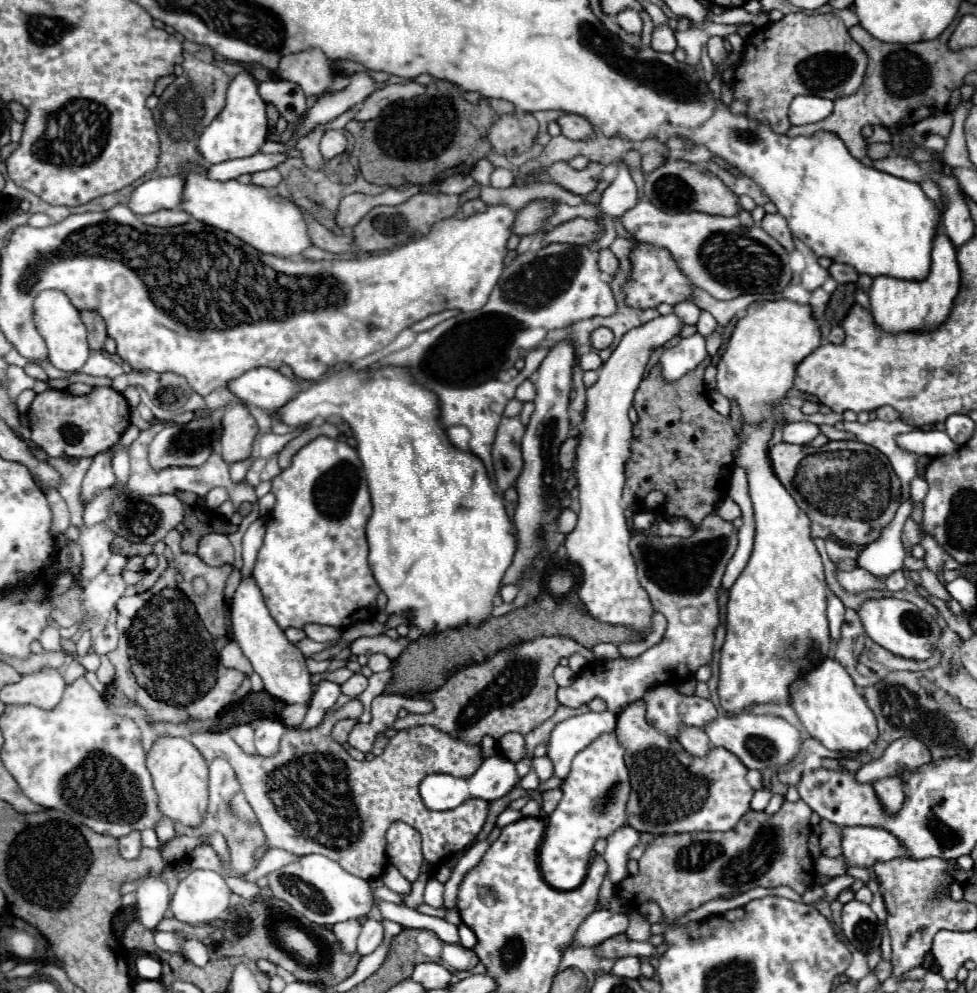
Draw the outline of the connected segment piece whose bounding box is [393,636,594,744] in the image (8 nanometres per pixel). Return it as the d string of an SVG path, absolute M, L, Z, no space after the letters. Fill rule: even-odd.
M540 636L534 640L512 644L496 652L482 664L470 664L450 674L444 686L428 694L428 700L434 704L432 712L406 714L404 718L397 718L393 728L404 730L430 724L454 738L462 738L474 744L478 744L484 736L492 736L498 740L506 732L528 734L556 712L558 686L552 678L552 672L558 666L560 658L568 658L574 652L580 652L586 660L594 660L590 648L578 644L568 636ZM484 690L486 694L482 694Z

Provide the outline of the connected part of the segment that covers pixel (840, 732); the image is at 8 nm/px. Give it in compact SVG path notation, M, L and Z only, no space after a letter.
M824 658L814 670L792 682L790 704L804 730L812 738L820 740L828 750L864 752L878 738L874 714L870 712L864 696L856 690L850 674L834 658Z

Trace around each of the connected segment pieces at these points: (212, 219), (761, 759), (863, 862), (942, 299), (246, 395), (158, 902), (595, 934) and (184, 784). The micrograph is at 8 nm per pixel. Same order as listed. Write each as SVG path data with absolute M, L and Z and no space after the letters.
M190 162L180 164L178 172L184 176L180 208L192 214L196 220L214 226L218 230L230 232L264 254L292 258L300 256L312 244L306 222L298 206L288 198L280 198L280 194L276 194L274 190L256 184L242 184L238 180L226 180L226 182L212 180L208 178L204 166Z
M742 712L738 716L718 716L716 720L704 726L704 732L708 734L712 746L722 746L734 752L746 768L754 768L754 770L788 764L798 754L802 742L802 732L798 726L772 714Z
M866 826L842 828L842 856L848 868L870 868L876 862L886 862L898 856L906 856L902 844L886 830Z
M940 230L932 242L932 266L924 280L900 280L878 276L872 282L870 310L876 324L886 332L906 332L906 330L934 330L938 328L954 306L954 298L960 288L960 272L956 262L956 248L952 240Z
M254 368L238 380L232 380L228 388L244 404L276 416L282 406L302 392L302 380L296 376L284 376L272 368Z
M146 874L136 890L138 894L138 922L154 930L164 918L170 904L170 890L162 874Z
M594 910L574 932L572 946L596 946L612 936L626 932L628 918L626 914L614 914L610 910Z
M158 736L146 754L146 764L154 778L158 794L158 808L164 816L186 826L198 826L204 818L208 804L208 762L186 738Z

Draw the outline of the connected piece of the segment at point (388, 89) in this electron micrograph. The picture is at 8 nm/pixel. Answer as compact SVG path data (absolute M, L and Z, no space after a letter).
M406 82L406 84L386 84L378 90L374 90L358 108L354 120L372 120L374 116L378 116L386 106L390 106L392 102L398 100L410 100L414 96L420 96L422 92L426 92L424 86L416 84L416 82Z

